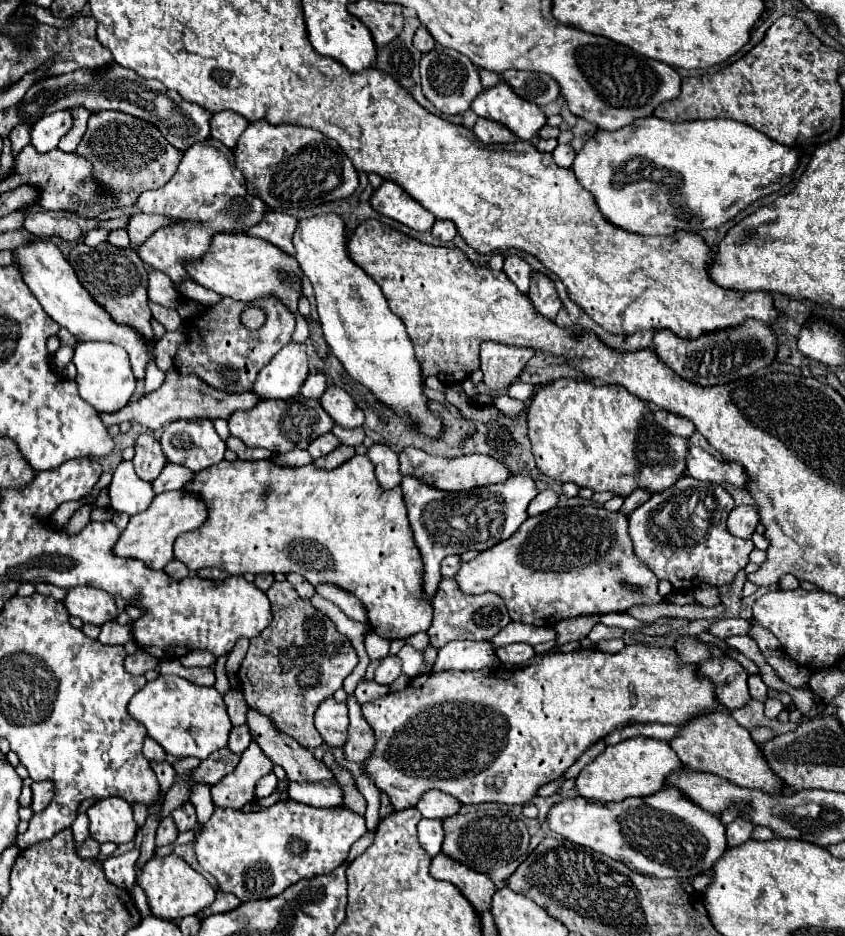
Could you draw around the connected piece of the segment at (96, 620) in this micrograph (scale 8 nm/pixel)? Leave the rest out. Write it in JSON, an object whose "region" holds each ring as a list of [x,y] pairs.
{"region":[[[90,586],[70,588],[64,604],[72,616],[78,616],[82,622],[96,626],[112,622],[118,616],[118,606],[114,596],[100,588],[90,588]]]}

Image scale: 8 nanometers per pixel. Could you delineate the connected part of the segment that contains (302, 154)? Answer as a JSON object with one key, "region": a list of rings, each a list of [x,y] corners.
{"region":[[[252,122],[240,136],[234,156],[236,156],[236,166],[244,172],[246,190],[252,196],[262,198],[270,210],[288,212],[296,218],[312,216],[312,212],[320,210],[320,204],[346,198],[358,188],[358,174],[346,152],[336,142],[322,136],[318,130],[304,128],[298,124],[270,126],[268,122]]]}

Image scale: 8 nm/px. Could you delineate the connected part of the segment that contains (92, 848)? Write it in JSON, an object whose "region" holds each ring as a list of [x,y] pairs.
{"region":[[[88,838],[76,852],[80,854],[80,858],[96,858],[100,854],[100,844],[94,842],[94,838]]]}

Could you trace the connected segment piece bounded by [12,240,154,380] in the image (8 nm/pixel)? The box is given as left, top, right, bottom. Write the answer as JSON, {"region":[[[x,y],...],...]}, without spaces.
{"region":[[[30,240],[28,244],[12,250],[12,262],[18,266],[22,280],[26,282],[26,286],[30,288],[30,292],[38,298],[38,302],[42,304],[44,312],[58,322],[62,328],[70,330],[80,342],[88,342],[88,340],[98,340],[98,342],[112,342],[122,346],[128,356],[130,356],[130,364],[132,364],[132,372],[138,380],[144,378],[146,374],[146,364],[152,358],[152,348],[154,342],[146,342],[142,336],[138,336],[134,330],[122,330],[122,326],[118,326],[108,314],[106,310],[102,310],[92,298],[90,294],[86,294],[86,290],[82,288],[82,284],[78,282],[74,268],[70,266],[70,262],[64,258],[64,254],[60,252],[60,248],[52,242],[52,240]]]}

